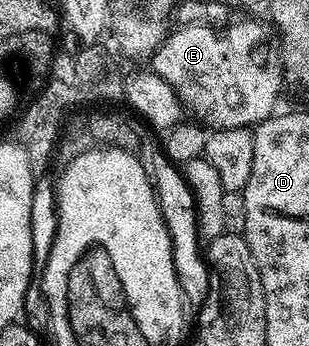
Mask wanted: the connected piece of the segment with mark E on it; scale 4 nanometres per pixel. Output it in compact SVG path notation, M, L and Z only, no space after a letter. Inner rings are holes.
M238 22L220 31L180 25L172 29L157 51L158 74L205 117L227 118L222 120L222 128L237 128L242 114L270 115L276 109L279 86L284 85L279 51L266 28L259 22ZM223 77L227 82L219 82Z

